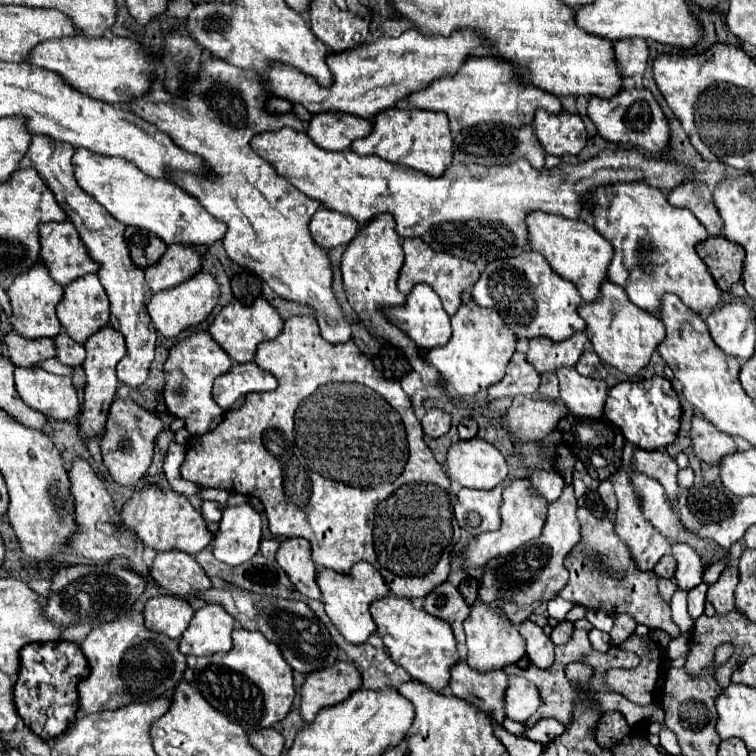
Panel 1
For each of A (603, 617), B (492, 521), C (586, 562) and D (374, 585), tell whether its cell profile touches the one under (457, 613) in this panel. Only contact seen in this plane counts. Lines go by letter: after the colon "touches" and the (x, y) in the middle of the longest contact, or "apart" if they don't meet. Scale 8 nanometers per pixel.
A: apart
B: apart
C: apart
D: apart

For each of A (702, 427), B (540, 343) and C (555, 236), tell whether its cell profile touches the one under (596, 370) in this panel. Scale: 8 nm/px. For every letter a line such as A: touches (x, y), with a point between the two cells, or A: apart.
A: apart
B: touches (578, 359)
C: apart

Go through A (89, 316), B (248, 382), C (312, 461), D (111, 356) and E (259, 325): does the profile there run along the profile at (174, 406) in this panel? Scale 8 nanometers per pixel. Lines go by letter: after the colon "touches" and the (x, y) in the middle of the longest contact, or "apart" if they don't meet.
A: apart
B: touches (213, 386)
C: touches (213, 428)
D: apart
E: touches (220, 347)

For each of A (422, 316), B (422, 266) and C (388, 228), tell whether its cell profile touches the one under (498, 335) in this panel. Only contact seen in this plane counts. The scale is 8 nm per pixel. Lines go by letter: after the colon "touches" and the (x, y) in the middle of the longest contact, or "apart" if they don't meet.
A: touches (449, 338)
B: touches (456, 311)
C: touches (432, 366)

